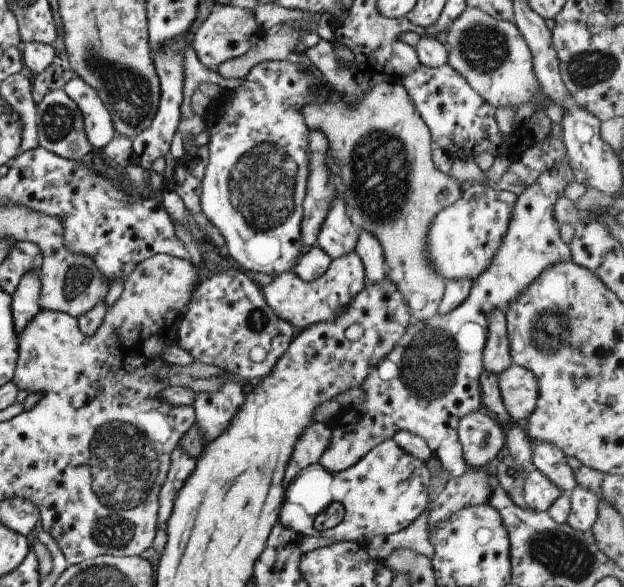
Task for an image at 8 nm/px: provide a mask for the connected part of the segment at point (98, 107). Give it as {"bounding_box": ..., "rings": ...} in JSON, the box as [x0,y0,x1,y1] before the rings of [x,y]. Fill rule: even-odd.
{"bounding_box":[62,76,116,149],"rings":[[[77,76],[69,80],[62,89],[79,107],[83,117],[85,136],[93,149],[105,148],[113,140],[116,130],[111,113],[99,98],[99,94]]]}

